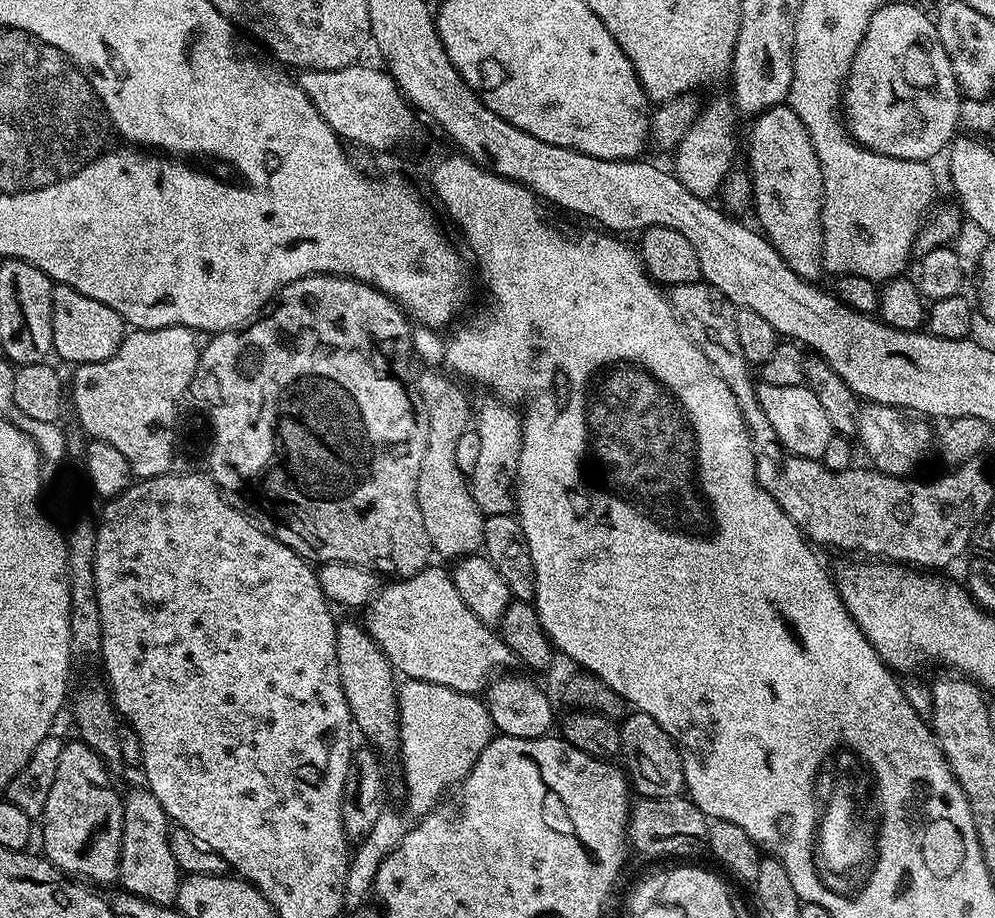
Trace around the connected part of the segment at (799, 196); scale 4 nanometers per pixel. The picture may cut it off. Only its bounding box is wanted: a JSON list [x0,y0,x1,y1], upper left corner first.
[746,106,824,281]

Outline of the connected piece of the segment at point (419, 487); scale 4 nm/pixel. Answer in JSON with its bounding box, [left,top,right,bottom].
[414,372,485,562]

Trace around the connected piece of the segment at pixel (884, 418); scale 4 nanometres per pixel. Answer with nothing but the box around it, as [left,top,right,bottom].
[855,402,934,477]

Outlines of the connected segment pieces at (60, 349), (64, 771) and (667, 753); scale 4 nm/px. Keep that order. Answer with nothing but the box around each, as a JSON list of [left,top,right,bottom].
[[52,284,126,366],[38,738,124,886],[619,711,685,797]]

